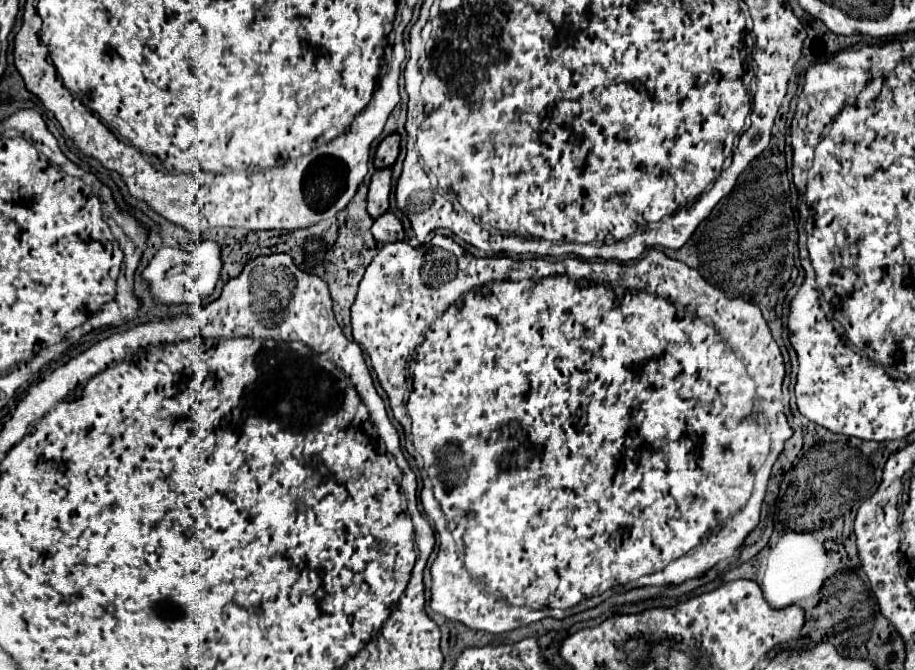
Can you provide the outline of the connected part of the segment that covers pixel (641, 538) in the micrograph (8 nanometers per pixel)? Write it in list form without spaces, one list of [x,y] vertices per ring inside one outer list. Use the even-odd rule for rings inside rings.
[[[433,235],[429,243],[423,243],[419,247],[411,247],[405,241],[385,243],[379,249],[379,253],[373,257],[373,261],[369,263],[359,283],[359,291],[351,307],[351,327],[353,327],[353,341],[367,351],[371,367],[377,373],[377,379],[381,387],[385,389],[387,397],[395,399],[395,393],[401,393],[403,399],[407,399],[409,395],[407,411],[413,419],[413,445],[417,453],[423,457],[427,477],[433,481],[433,485],[425,485],[425,489],[421,491],[423,493],[421,505],[425,509],[425,515],[433,519],[435,531],[439,535],[439,553],[431,565],[431,579],[433,579],[431,609],[471,629],[481,629],[489,633],[513,631],[517,627],[529,625],[543,617],[555,617],[555,611],[549,607],[567,609],[577,605],[583,599],[578,604],[578,611],[584,611],[596,607],[614,593],[623,593],[641,585],[681,583],[685,579],[705,573],[717,561],[731,557],[733,551],[749,535],[749,531],[757,527],[761,501],[765,497],[767,481],[771,475],[771,465],[781,453],[783,443],[793,435],[787,417],[783,413],[783,401],[781,401],[781,383],[786,374],[785,363],[783,363],[779,345],[775,343],[771,329],[767,327],[761,315],[761,309],[743,299],[727,299],[723,291],[709,285],[699,275],[699,271],[687,267],[685,263],[677,259],[667,257],[665,253],[657,249],[651,249],[637,263],[625,265],[615,261],[583,261],[575,257],[569,257],[565,261],[547,261],[547,259],[517,261],[507,255],[475,257],[467,249],[463,249],[459,243],[455,243],[455,239],[445,235]],[[649,293],[655,293],[661,297],[653,297]],[[469,399],[473,399],[473,415],[465,415],[465,403],[469,403]],[[479,415],[491,417],[493,429],[481,431]],[[721,521],[725,523],[719,527],[719,531],[715,535],[707,535]],[[701,535],[705,537],[705,543],[699,543]]]

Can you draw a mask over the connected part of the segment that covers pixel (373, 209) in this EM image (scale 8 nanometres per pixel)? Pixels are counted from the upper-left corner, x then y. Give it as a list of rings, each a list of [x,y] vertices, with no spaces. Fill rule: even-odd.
[[[391,169],[375,171],[367,195],[367,211],[373,219],[389,209],[389,193],[391,193]]]

